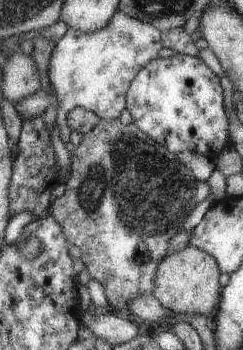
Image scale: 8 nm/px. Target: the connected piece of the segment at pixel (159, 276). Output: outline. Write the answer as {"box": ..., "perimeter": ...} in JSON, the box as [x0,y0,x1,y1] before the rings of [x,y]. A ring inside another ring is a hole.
{"box":[153,247,221,317],"perimeter":[[[185,247],[183,251],[167,255],[159,263],[159,271],[155,273],[153,297],[173,313],[183,313],[187,317],[193,315],[209,317],[209,311],[215,307],[219,299],[221,283],[217,283],[217,275],[221,275],[221,271],[217,271],[217,261],[213,261],[209,253],[197,247]]]}

